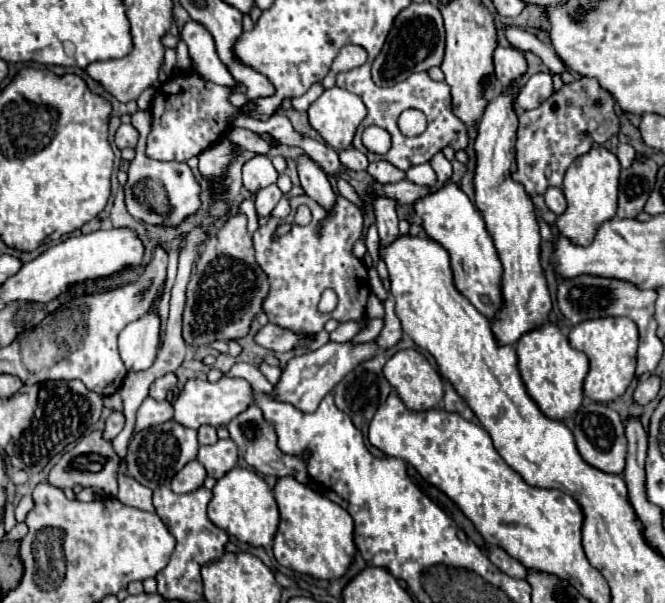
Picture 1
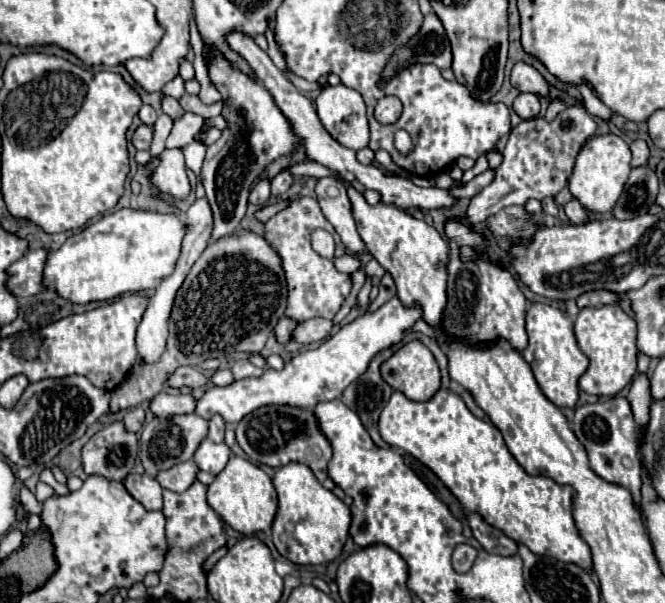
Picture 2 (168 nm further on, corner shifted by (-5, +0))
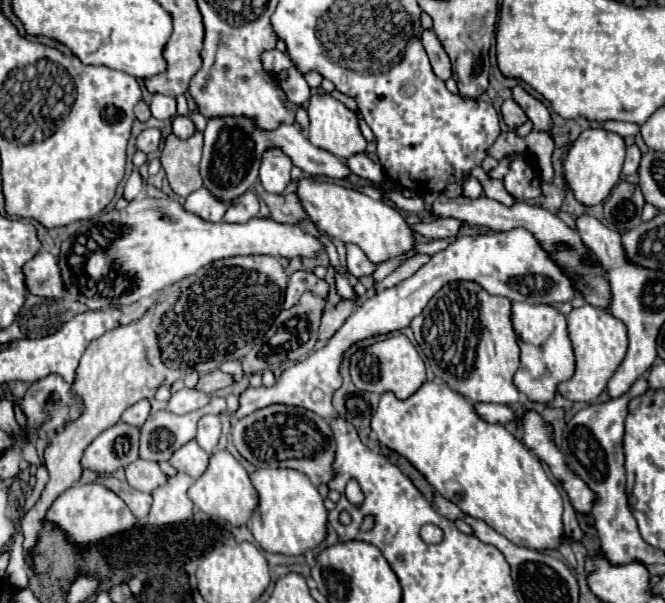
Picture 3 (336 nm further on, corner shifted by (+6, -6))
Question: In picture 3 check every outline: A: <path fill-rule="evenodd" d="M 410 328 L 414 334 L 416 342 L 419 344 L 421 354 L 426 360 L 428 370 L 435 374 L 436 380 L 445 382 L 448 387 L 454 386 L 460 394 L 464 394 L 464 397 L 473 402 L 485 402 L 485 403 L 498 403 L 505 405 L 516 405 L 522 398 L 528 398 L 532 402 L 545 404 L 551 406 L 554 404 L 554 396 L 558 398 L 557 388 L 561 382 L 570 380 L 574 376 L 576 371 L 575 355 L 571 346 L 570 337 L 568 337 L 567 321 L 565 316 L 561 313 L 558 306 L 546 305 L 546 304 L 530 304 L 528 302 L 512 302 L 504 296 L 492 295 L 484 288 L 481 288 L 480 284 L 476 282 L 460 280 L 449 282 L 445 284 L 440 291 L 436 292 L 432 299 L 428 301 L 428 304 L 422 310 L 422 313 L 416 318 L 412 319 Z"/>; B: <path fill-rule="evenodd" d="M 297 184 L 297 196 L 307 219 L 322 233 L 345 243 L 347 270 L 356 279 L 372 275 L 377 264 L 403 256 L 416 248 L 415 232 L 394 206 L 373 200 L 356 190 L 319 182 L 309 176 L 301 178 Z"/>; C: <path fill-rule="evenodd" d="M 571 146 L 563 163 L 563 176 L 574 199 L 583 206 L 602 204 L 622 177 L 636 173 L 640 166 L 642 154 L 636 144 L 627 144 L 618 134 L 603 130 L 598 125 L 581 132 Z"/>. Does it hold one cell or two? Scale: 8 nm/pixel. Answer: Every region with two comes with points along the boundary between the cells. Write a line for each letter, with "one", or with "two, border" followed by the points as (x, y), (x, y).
A: two, border (512, 302), (511, 323), (520, 351), (519, 364), (513, 373), (512, 381), (522, 397)
B: two, border (345, 243), (355, 243), (376, 264)
C: two, border (626, 143), (621, 170), (622, 176)

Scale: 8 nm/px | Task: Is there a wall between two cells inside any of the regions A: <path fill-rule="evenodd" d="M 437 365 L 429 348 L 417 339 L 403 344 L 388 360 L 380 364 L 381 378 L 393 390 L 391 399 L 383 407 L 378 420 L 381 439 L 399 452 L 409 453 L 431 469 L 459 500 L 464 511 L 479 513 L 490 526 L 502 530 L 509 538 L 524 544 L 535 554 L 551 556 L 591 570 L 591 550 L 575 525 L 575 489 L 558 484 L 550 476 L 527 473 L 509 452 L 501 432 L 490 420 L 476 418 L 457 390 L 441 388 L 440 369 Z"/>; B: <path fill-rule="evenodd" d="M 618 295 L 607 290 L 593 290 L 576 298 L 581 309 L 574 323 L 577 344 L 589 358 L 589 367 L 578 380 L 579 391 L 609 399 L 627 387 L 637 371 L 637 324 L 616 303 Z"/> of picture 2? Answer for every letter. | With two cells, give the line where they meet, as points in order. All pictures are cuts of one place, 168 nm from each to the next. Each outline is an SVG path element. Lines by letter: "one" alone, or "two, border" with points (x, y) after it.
A: two, border (440, 387), (429, 399), (424, 401), (416, 401), (400, 391), (393, 391)
B: two, border (615, 303), (605, 303), (581, 309)

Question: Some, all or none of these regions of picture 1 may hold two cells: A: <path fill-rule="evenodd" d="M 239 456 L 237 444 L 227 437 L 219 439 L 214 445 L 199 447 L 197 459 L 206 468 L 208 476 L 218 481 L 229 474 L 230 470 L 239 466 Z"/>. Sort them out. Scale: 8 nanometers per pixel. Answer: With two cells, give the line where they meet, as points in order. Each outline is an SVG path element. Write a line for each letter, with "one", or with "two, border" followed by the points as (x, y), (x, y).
A: one

